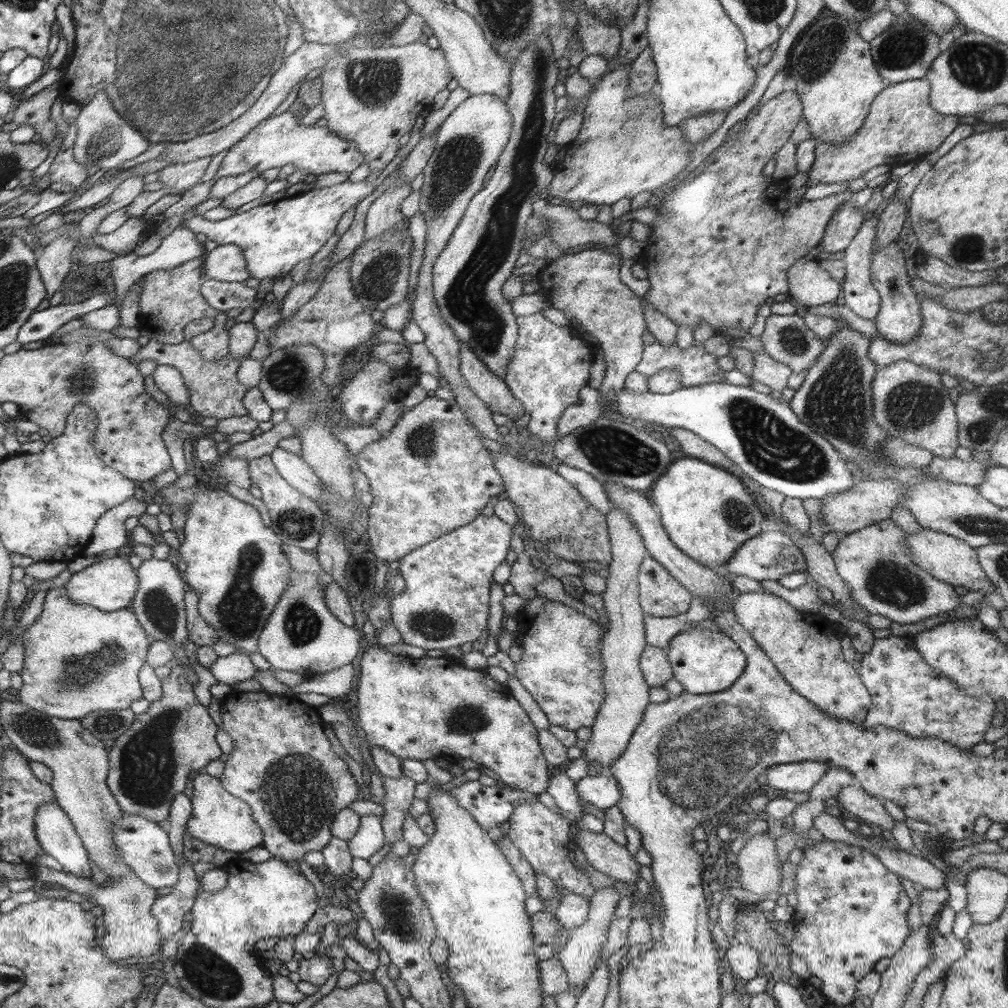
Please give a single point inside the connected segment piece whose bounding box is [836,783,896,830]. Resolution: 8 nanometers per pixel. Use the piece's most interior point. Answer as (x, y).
(854, 801)

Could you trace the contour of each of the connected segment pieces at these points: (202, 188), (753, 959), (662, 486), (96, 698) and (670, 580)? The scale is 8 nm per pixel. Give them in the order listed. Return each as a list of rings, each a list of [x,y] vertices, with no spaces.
[[[295,109],[287,110],[278,116],[268,117],[231,147],[226,152],[217,174],[211,180],[198,183],[191,189],[186,190],[177,203],[163,212],[164,219],[186,213],[192,215],[192,217],[198,215],[198,205],[208,199],[213,185],[222,177],[239,176],[248,172],[256,172],[258,175],[262,175],[268,168],[288,166],[316,175],[326,174],[327,172],[351,173],[361,164],[364,164],[364,158],[356,148],[354,141],[341,139],[327,126],[302,125]]]
[[[731,941],[731,947],[724,952],[724,957],[740,984],[758,977],[760,956],[753,948],[742,948],[742,941]]]
[[[696,458],[674,460],[651,489],[651,500],[671,542],[703,566],[722,570],[740,546],[760,535],[762,508],[756,506],[738,477],[720,470],[720,466]]]
[[[64,586],[50,589],[47,594],[45,609],[42,616],[40,616],[38,622],[36,622],[25,635],[27,659],[25,669],[21,673],[24,685],[18,693],[14,694],[16,699],[42,712],[47,712],[52,716],[72,720],[81,720],[81,718],[88,716],[91,712],[96,712],[96,710],[126,710],[132,708],[132,704],[134,704],[138,698],[143,697],[143,687],[139,681],[139,672],[140,669],[147,664],[147,654],[151,647],[150,642],[148,642],[147,632],[144,631],[142,623],[136,620],[136,615],[135,612],[130,612],[130,610],[127,609],[108,612],[97,606],[77,603],[70,596],[69,590]]]
[[[654,558],[643,562],[638,582],[639,603],[648,615],[671,617],[684,614],[691,607],[692,593]]]

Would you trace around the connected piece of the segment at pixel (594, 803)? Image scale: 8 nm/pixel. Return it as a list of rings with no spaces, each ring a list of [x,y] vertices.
[[[609,768],[604,769],[601,775],[587,775],[575,784],[580,800],[599,814],[614,806],[620,798],[618,781]]]

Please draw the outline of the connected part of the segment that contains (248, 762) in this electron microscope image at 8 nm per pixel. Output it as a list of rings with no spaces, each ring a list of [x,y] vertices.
[[[237,690],[222,699],[220,710],[222,732],[231,737],[234,747],[219,781],[229,792],[251,806],[255,821],[263,829],[262,846],[283,863],[290,860],[300,862],[304,854],[326,848],[333,837],[331,825],[336,814],[357,800],[359,784],[352,774],[352,763],[340,752],[332,752],[318,709],[302,704],[296,696]]]

